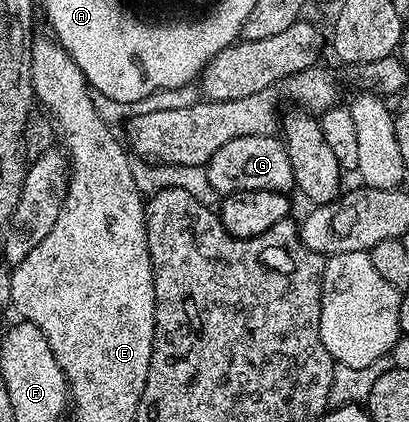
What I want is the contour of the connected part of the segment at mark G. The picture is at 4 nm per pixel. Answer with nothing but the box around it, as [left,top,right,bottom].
[207,134,295,196]

